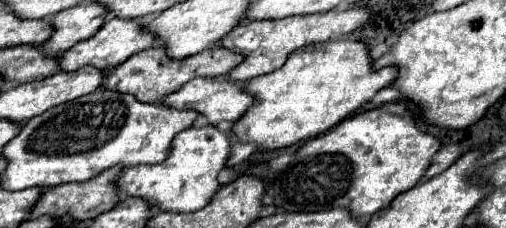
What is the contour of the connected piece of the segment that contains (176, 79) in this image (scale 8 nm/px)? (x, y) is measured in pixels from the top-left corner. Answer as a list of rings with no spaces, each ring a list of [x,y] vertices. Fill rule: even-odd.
[[[154,46],[154,48],[148,48],[148,50],[142,50],[142,52],[134,54],[132,58],[128,58],[124,64],[116,66],[114,70],[108,70],[106,76],[104,76],[102,88],[116,90],[120,94],[132,94],[140,102],[154,104],[154,102],[162,100],[166,94],[176,92],[182,84],[186,84],[192,78],[198,78],[198,76],[216,78],[216,76],[228,74],[228,70],[232,70],[240,60],[242,60],[240,54],[232,54],[226,48],[204,50],[200,54],[184,58],[184,60],[170,60],[170,58],[166,58],[166,50],[164,48]]]

